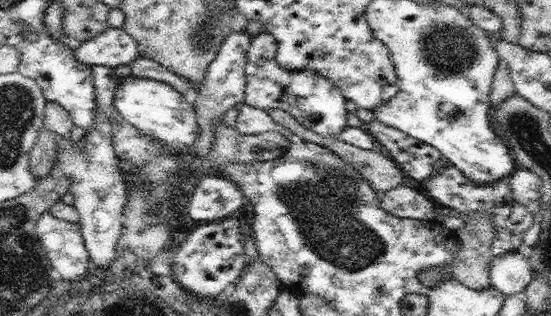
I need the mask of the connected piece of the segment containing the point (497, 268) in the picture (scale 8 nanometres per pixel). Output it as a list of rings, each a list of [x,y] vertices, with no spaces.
[[[518,250],[494,257],[490,276],[492,286],[506,296],[522,294],[534,279],[531,263]]]

